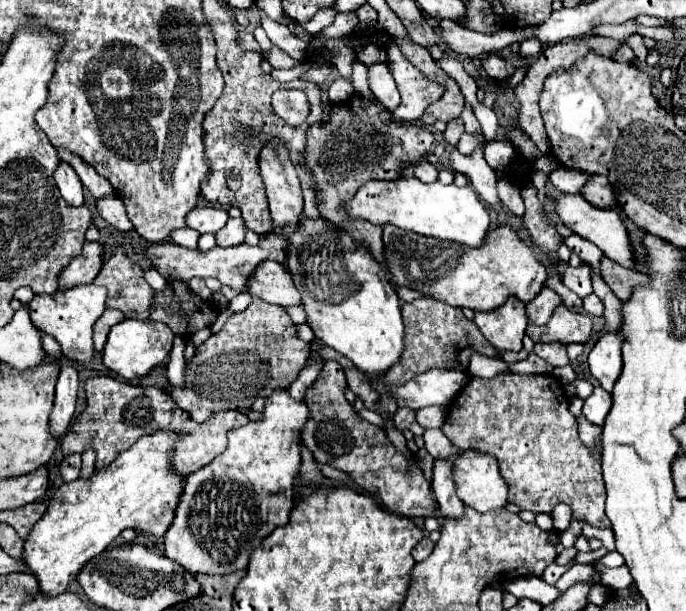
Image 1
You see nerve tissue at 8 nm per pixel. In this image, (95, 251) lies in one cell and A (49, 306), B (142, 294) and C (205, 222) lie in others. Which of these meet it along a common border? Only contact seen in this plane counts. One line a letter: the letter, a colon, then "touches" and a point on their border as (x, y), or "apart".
A: touches (74, 286)
B: touches (97, 273)
C: apart

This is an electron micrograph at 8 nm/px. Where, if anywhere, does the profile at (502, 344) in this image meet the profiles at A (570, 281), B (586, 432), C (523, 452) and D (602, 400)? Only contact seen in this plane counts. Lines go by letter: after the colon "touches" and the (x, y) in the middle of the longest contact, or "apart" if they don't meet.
A: apart
B: apart
C: apart
D: apart

